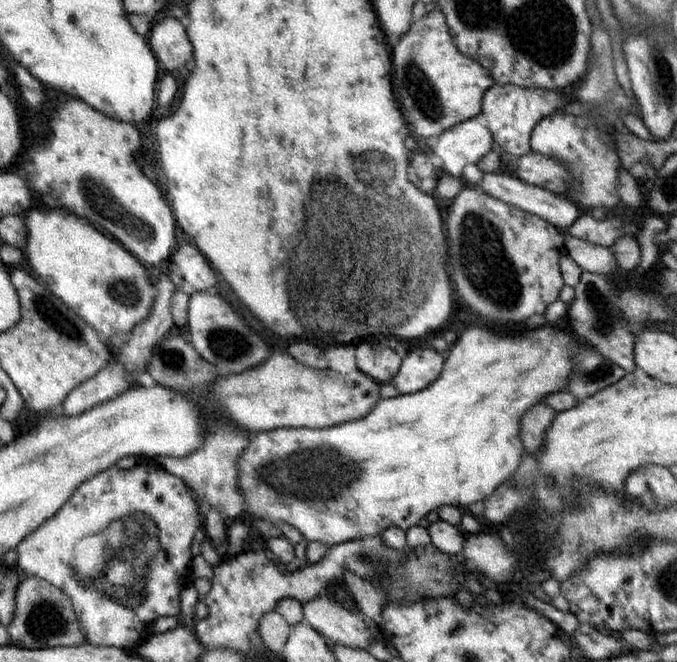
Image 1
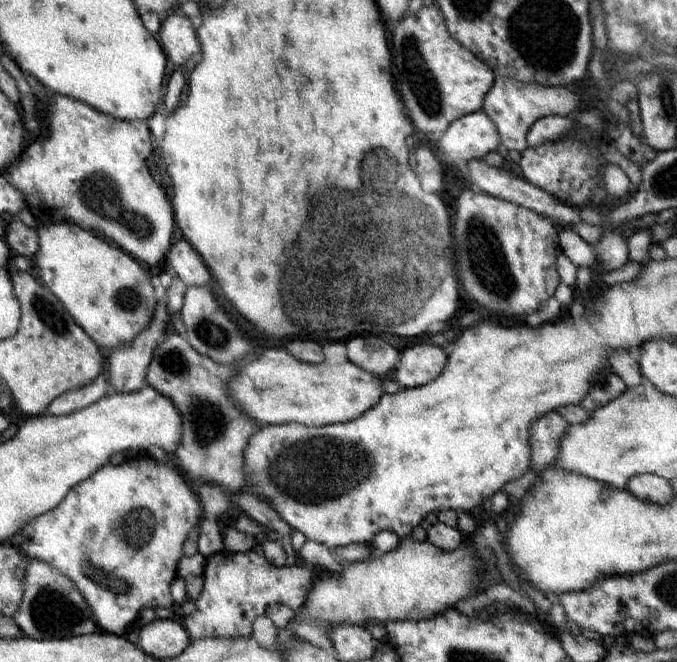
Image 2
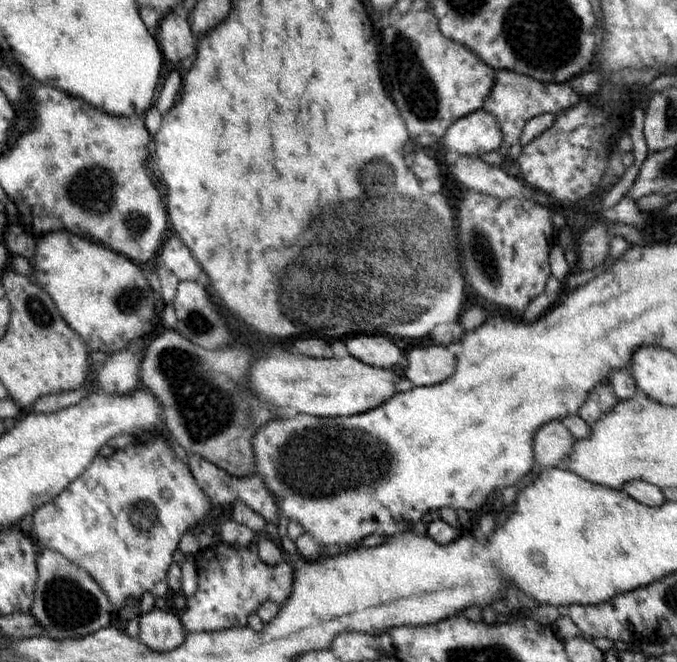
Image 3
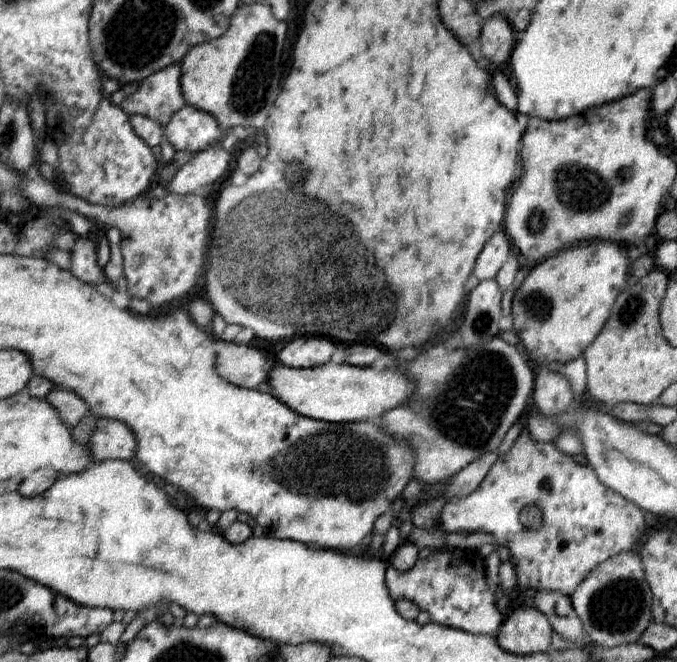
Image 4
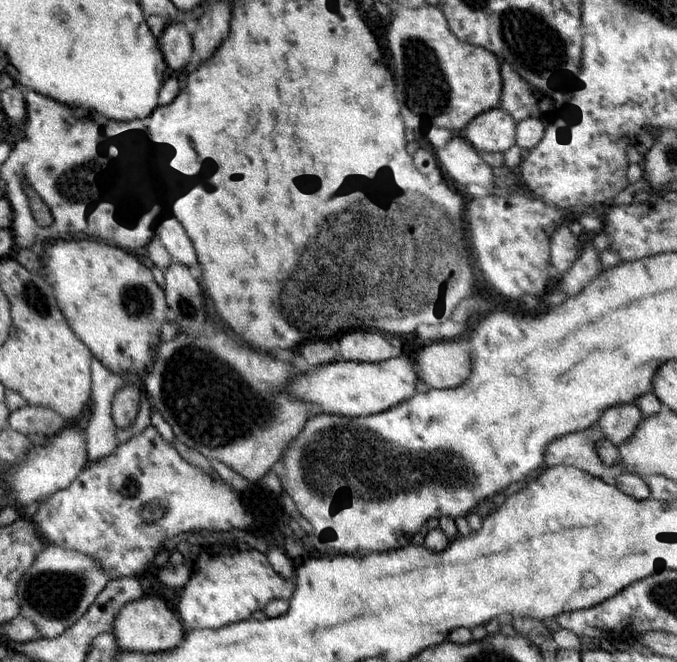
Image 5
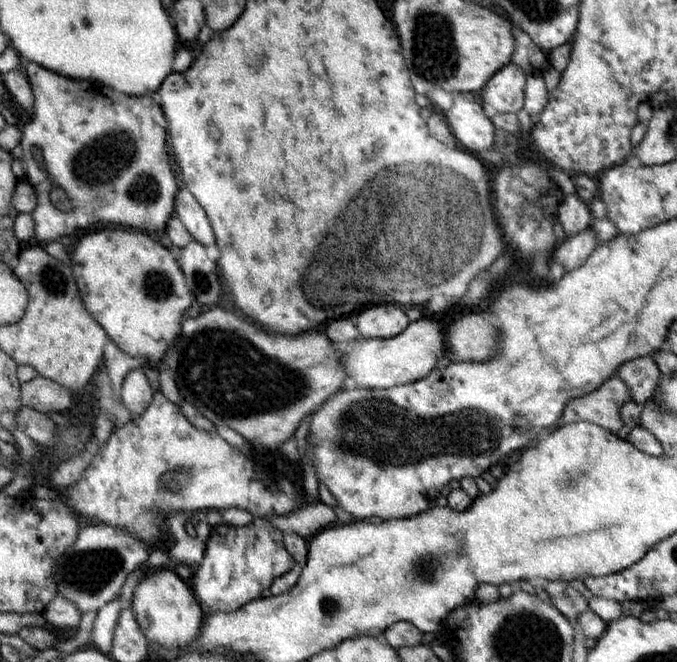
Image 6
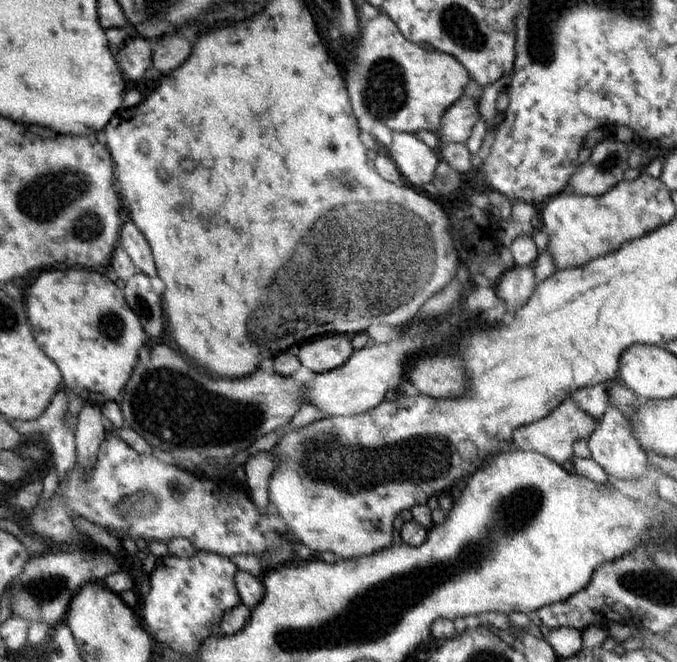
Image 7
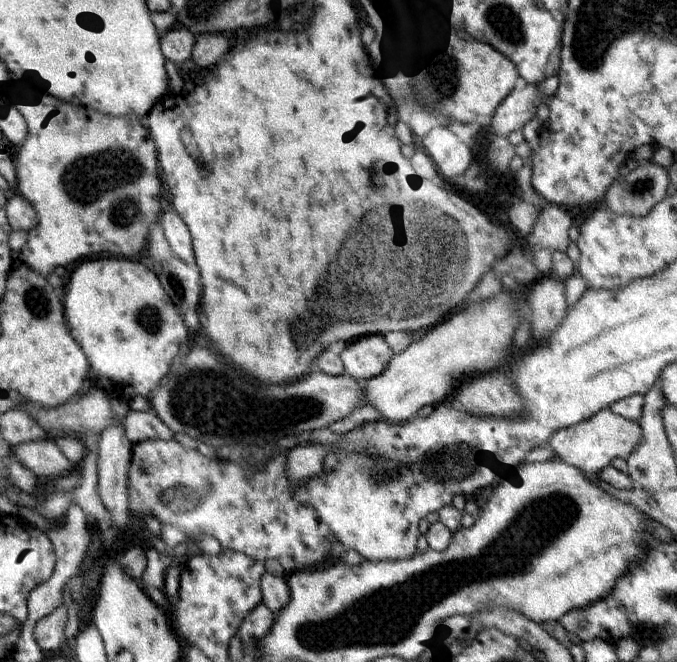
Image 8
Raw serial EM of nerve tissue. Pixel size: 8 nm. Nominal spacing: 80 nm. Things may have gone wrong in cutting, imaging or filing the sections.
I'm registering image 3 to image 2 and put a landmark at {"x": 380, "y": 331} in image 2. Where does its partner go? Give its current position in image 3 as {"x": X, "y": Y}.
{"x": 384, "y": 331}

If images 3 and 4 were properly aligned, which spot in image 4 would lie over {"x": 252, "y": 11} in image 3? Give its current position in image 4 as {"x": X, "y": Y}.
{"x": 419, "y": 5}

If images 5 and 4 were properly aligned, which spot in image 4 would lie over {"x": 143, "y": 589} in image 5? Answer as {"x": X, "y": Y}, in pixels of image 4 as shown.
{"x": 533, "y": 595}

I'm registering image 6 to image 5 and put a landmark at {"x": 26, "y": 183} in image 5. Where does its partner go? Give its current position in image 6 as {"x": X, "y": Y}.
{"x": 44, "y": 167}

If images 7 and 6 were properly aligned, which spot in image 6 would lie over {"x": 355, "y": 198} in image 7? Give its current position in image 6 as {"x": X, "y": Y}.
{"x": 406, "y": 162}

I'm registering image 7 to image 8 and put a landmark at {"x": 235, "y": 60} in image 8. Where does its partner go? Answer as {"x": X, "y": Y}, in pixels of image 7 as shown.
{"x": 193, "y": 69}

